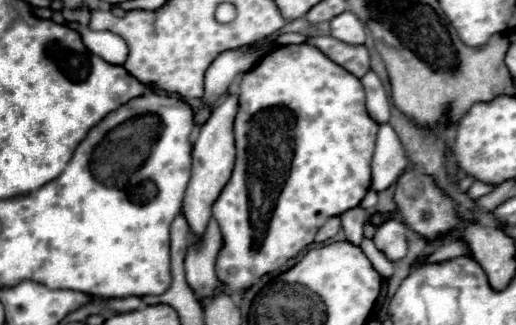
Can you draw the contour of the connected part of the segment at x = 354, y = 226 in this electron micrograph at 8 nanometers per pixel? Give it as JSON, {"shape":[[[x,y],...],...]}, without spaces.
{"shape":[[[356,206],[352,210],[346,210],[342,216],[342,228],[346,232],[346,240],[352,244],[360,244],[364,238],[364,224],[366,224],[366,210],[362,206]]]}

